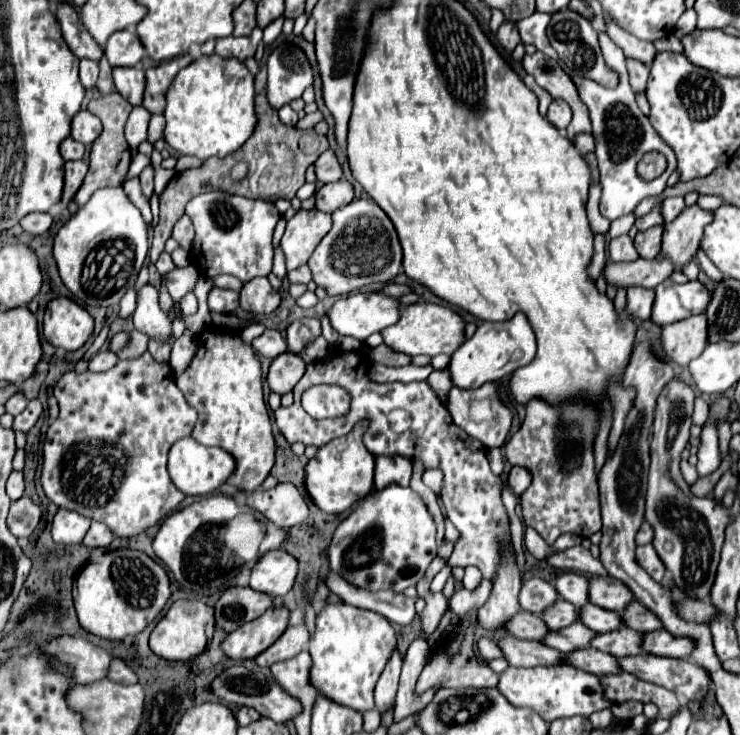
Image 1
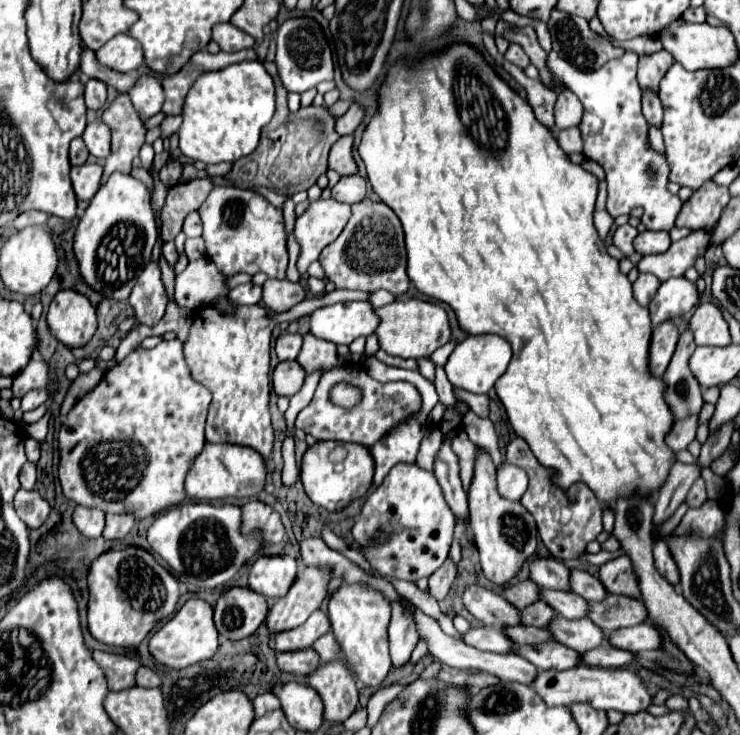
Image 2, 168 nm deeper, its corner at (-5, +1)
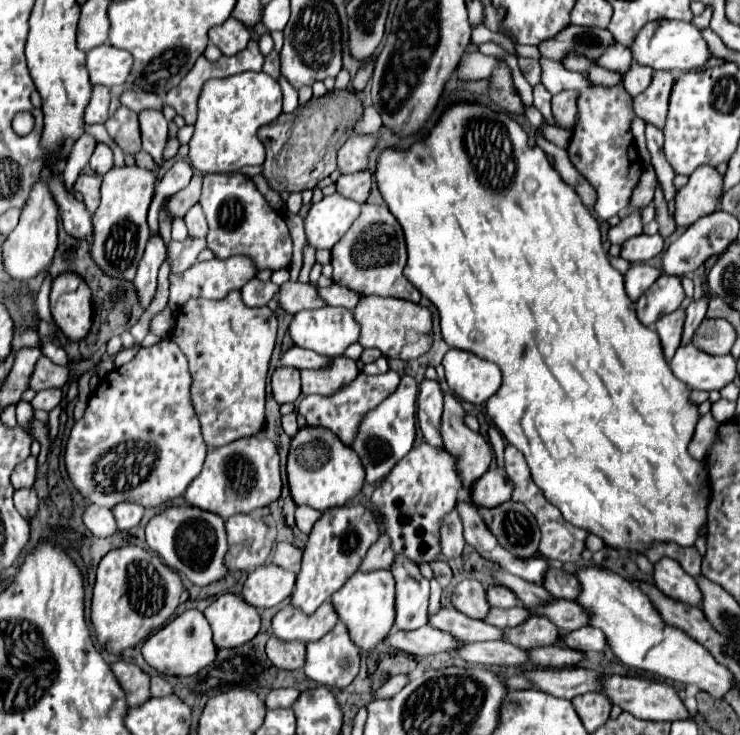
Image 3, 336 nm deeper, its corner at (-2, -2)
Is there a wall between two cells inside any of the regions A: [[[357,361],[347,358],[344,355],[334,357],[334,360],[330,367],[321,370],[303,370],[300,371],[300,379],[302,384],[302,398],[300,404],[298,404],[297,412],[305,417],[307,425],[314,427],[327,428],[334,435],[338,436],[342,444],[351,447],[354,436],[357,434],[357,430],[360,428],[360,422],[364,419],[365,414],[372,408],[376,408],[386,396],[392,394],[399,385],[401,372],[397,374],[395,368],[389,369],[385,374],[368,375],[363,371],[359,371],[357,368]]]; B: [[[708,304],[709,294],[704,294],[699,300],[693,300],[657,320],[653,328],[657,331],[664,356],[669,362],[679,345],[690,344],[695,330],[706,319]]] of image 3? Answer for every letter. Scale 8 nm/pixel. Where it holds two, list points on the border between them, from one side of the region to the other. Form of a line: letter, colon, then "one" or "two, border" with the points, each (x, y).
A: two, border (360, 371), (353, 381), (329, 396), (317, 393), (304, 395)
B: two, border (685, 305), (683, 325), (681, 344)

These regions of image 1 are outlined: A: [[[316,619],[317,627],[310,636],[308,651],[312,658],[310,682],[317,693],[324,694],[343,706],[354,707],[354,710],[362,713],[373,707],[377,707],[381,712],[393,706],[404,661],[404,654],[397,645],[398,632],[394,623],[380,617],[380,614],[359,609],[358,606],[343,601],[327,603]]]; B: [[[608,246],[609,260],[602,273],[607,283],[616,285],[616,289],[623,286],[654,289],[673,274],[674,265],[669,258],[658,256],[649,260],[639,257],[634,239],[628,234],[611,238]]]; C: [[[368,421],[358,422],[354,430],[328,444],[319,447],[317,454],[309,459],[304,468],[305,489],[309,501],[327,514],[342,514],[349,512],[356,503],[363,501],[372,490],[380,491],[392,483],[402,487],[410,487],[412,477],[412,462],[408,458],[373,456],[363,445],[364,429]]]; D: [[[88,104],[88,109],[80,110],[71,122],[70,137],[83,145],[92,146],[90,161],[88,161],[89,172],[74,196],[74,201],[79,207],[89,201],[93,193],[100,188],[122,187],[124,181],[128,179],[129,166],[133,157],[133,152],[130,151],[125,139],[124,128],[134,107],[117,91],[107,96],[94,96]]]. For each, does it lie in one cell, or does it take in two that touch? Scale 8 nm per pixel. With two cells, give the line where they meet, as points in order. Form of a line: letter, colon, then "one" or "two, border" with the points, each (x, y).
A: two, border (397, 645), (391, 651), (382, 672), (375, 682), (373, 690), (375, 706)
B: two, border (639, 257), (632, 261), (614, 262), (609, 260)
C: two, border (375, 456), (373, 464), (374, 489)
D: two, border (87, 109), (102, 125), (102, 130), (92, 145)

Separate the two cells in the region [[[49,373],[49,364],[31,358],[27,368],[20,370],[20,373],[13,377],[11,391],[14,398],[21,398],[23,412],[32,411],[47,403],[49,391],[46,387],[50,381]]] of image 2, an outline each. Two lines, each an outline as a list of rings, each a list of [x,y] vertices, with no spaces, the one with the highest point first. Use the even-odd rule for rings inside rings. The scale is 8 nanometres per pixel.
[[[32,359],[28,362],[27,368],[20,370],[13,377],[11,391],[14,398],[24,397],[28,391],[45,389],[49,383],[49,364],[44,361]]]
[[[46,388],[28,391],[28,393],[24,394],[24,397],[21,397],[21,410],[26,412],[36,409],[39,405],[47,403],[48,396],[49,391]]]

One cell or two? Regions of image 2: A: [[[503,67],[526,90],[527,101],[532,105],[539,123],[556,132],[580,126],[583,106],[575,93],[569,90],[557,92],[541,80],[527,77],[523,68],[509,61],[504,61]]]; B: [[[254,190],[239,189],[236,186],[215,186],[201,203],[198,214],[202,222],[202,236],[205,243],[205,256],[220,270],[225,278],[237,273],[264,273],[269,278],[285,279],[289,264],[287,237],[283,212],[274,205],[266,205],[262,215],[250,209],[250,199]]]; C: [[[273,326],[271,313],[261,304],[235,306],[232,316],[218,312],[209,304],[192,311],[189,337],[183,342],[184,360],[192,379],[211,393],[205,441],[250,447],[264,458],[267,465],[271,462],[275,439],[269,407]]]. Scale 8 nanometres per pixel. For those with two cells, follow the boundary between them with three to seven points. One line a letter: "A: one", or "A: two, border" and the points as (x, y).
A: two, border (558, 92), (554, 104), (554, 129)
B: one
C: one

